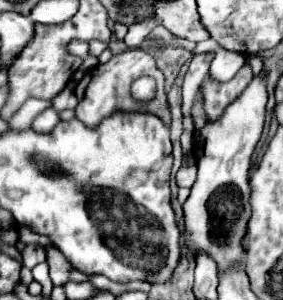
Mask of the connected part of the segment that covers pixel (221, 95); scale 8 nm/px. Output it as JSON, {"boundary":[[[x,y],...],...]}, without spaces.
{"boundary":[[[244,65],[232,79],[230,83],[222,83],[212,79],[210,75],[206,75],[206,79],[200,85],[200,93],[202,93],[202,101],[204,101],[204,111],[208,121],[216,121],[228,103],[232,103],[244,89],[246,85],[254,79],[252,67]]]}

